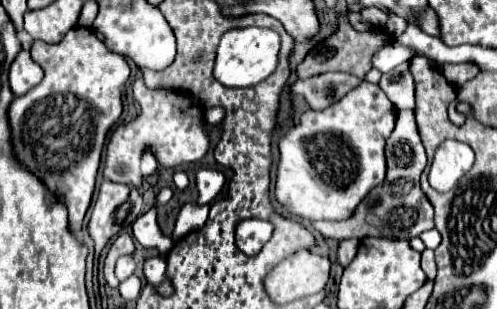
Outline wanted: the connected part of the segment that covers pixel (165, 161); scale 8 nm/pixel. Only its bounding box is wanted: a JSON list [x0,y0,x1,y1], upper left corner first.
[103,77,209,187]

